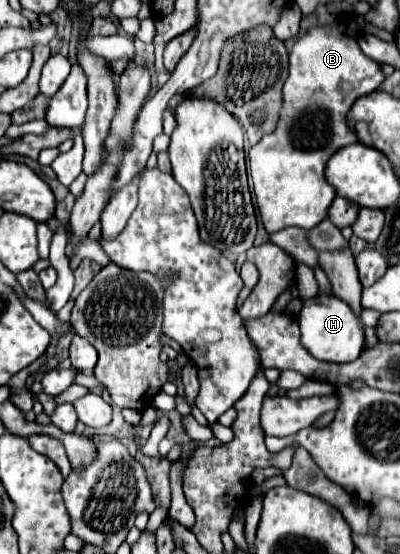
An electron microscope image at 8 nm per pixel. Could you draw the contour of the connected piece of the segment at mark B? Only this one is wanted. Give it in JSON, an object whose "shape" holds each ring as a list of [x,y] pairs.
{"shape":[[[334,24],[314,26],[294,42],[292,52],[290,52],[290,76],[284,84],[284,98],[282,98],[278,126],[272,134],[264,136],[248,152],[254,194],[258,200],[262,224],[268,234],[278,232],[288,226],[298,226],[298,228],[310,230],[326,218],[328,206],[332,204],[332,200],[336,196],[334,186],[328,184],[328,180],[324,176],[326,162],[340,148],[358,142],[356,134],[346,124],[346,114],[360,96],[378,90],[382,82],[384,82],[384,72],[382,72],[380,64],[374,62],[372,58],[368,58],[360,50],[356,36],[348,36]]]}

